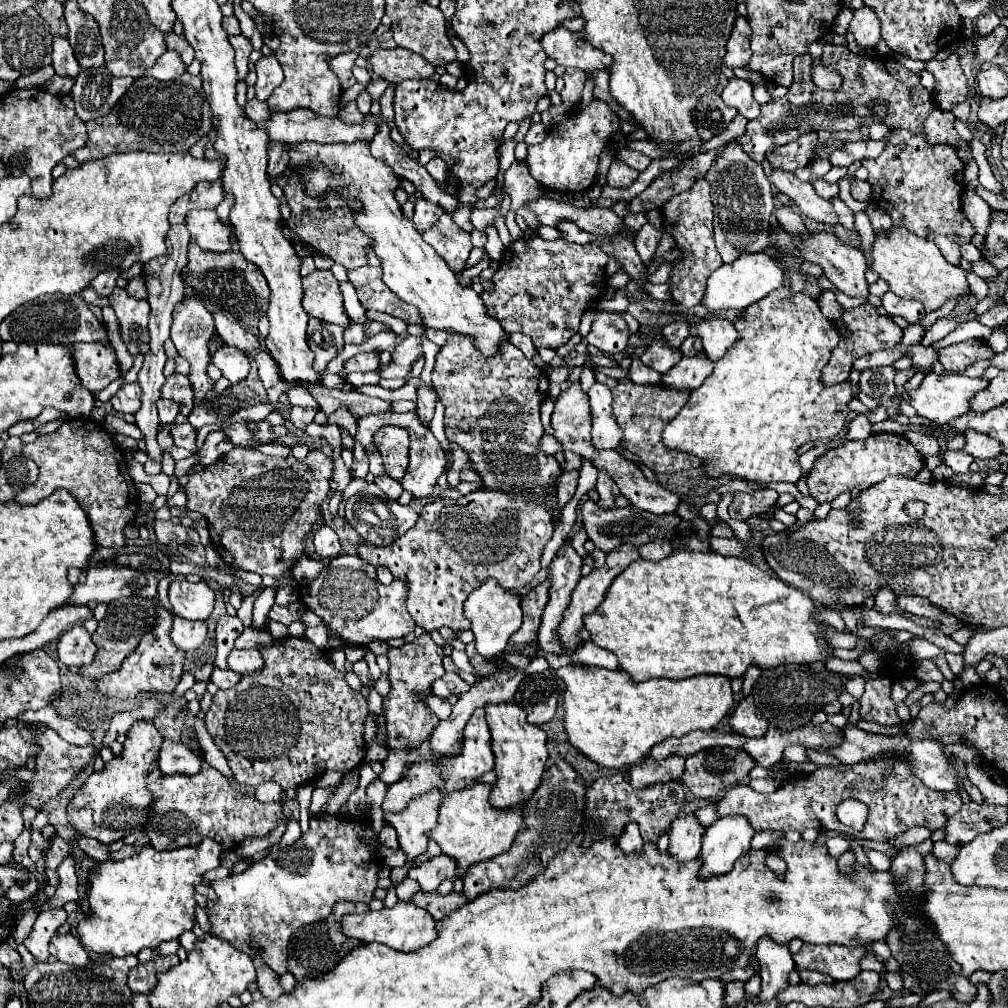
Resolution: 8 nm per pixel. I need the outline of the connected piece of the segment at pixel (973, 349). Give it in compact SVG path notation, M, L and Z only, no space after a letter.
M969 339L939 349L939 361L947 371L961 371L979 359L991 359L995 353L983 339Z

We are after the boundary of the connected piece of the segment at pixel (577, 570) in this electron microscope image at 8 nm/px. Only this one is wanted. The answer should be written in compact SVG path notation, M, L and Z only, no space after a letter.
M565 539L561 549L557 551L557 555L549 567L549 575L547 575L547 579L551 581L549 603L543 611L541 637L539 637L541 649L545 653L561 655L561 647L557 645L557 637L553 637L553 629L559 625L563 611L567 609L567 605L571 601L571 593L573 593L577 581L581 579L581 567L583 567L583 559L575 553L569 539Z

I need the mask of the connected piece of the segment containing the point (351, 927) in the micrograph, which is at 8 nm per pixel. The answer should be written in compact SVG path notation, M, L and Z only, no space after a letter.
M397 903L395 907L387 909L379 909L379 911L367 911L361 915L343 915L341 919L341 927L345 937L349 939L357 939L361 943L383 943L395 951L403 951L403 953L411 953L417 951L425 945L429 945L435 939L435 919L429 917L429 913L425 913L425 909L413 905L413 903Z

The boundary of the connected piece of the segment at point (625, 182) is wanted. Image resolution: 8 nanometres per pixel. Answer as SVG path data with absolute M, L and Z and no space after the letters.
M613 159L609 173L607 173L607 185L609 187L629 187L637 179L637 175L639 173L635 169L631 169L619 159Z

